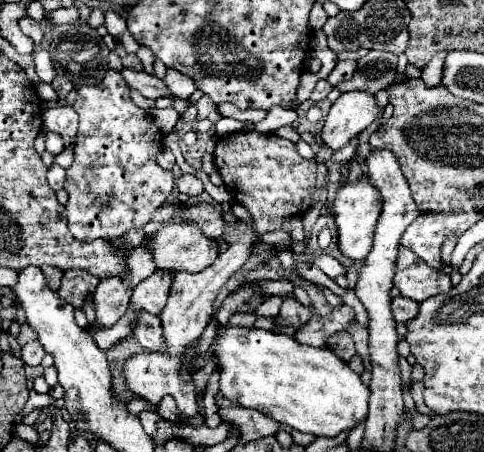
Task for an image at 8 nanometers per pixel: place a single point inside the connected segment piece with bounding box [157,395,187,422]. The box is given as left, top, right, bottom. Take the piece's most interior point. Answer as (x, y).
(167, 409)

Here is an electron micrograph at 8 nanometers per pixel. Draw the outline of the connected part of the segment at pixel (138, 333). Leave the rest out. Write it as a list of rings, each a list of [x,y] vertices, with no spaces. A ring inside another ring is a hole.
[[[147,311],[137,313],[137,321],[133,325],[133,337],[145,347],[145,349],[163,349],[163,337],[161,337],[161,321],[157,315],[151,315]]]

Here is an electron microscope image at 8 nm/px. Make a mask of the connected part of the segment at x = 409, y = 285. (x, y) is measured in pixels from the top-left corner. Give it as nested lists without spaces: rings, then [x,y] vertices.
[[[399,245],[393,285],[403,297],[409,297],[417,303],[425,301],[427,297],[447,293],[453,287],[449,273],[429,267],[421,257],[403,245]]]

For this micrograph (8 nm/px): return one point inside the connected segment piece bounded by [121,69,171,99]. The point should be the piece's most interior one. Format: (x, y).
(149, 86)

